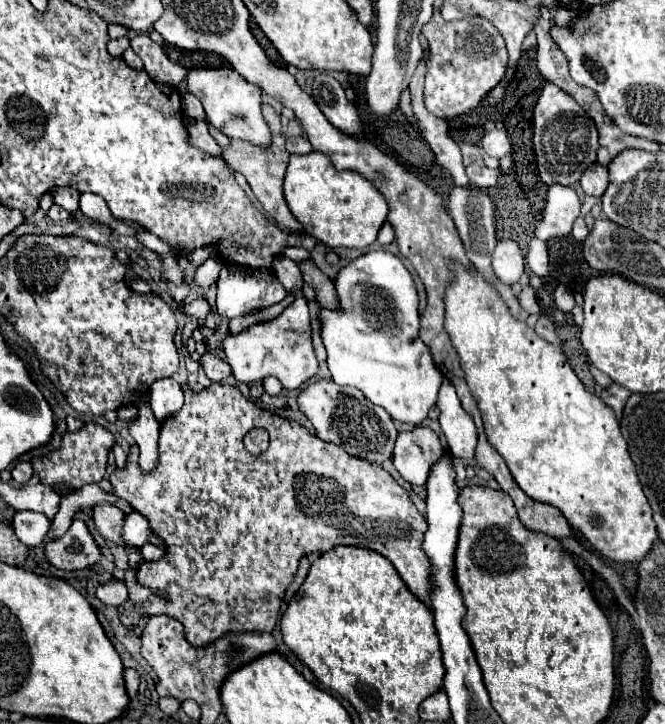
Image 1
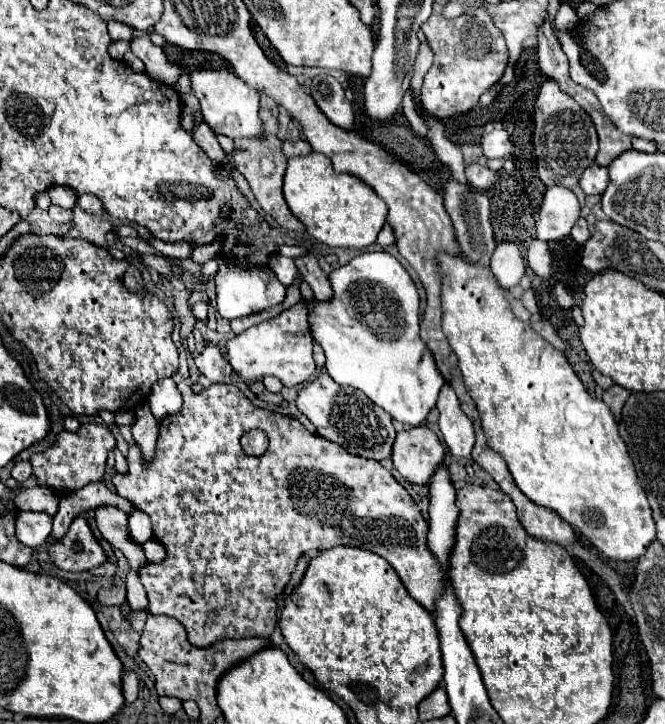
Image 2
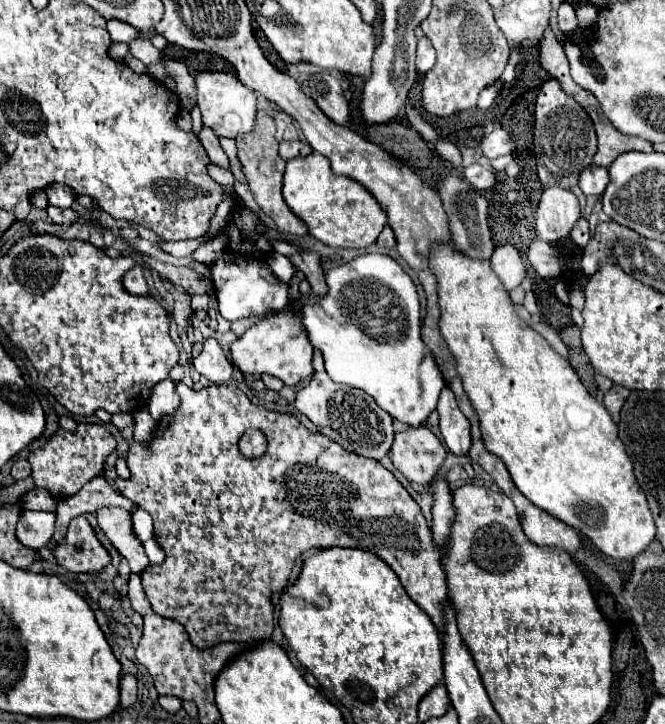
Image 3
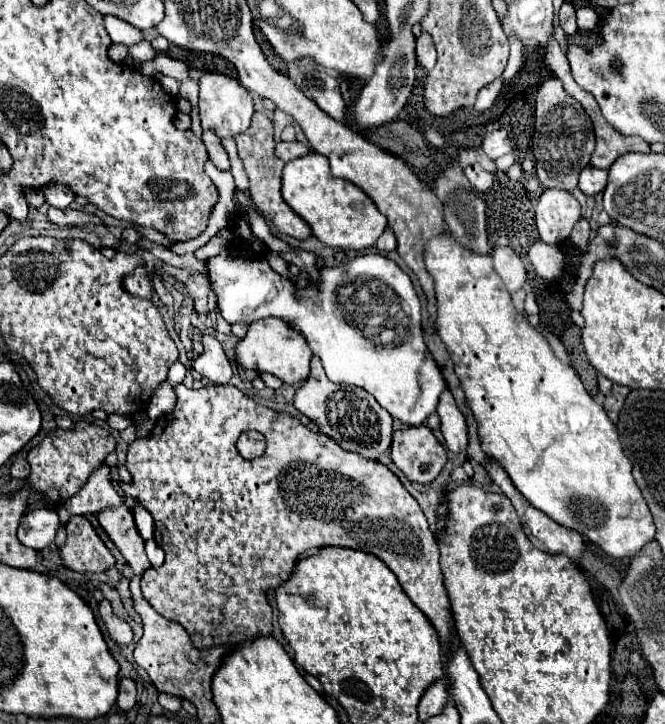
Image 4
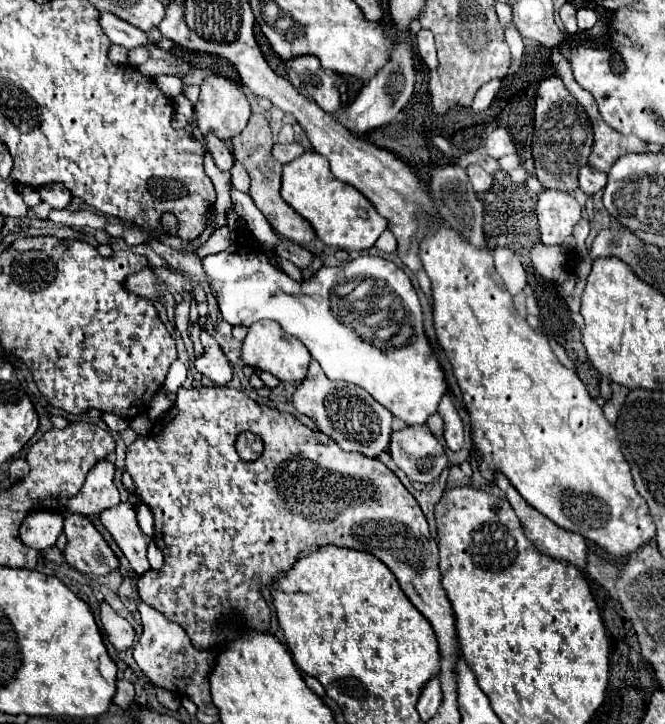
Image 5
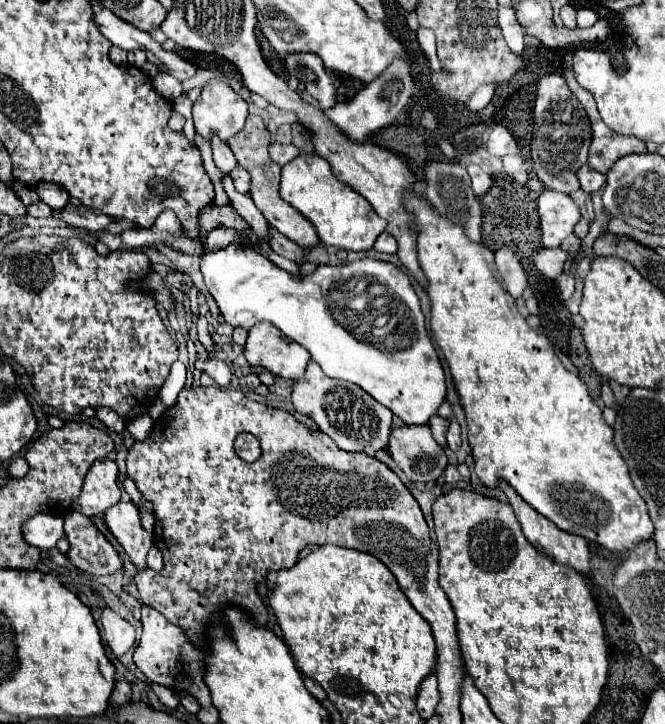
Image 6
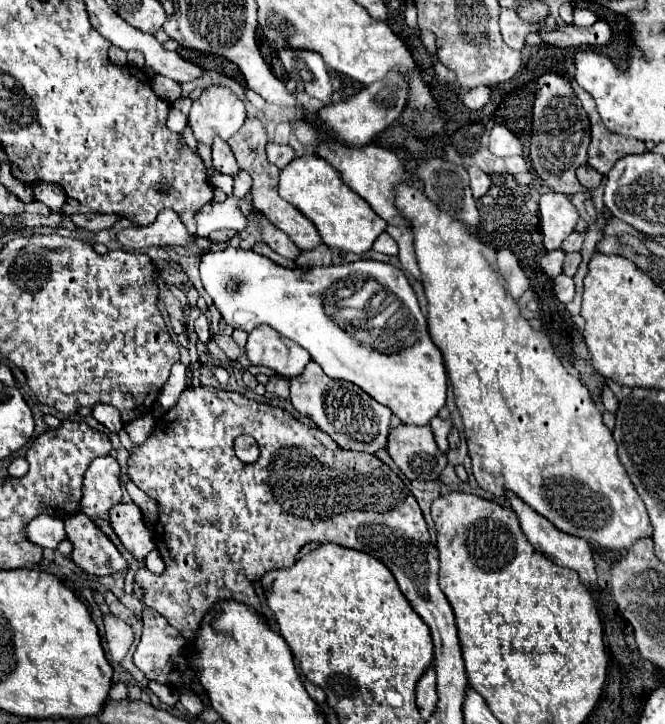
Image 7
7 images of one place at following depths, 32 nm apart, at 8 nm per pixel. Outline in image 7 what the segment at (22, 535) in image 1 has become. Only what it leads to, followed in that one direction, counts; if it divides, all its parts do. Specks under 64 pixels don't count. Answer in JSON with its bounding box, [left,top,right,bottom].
[28,516,66,550]

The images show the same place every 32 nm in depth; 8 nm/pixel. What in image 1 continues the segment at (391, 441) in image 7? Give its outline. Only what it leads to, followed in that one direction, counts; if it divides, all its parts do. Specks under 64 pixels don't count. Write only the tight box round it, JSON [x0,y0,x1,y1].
[394,426,444,486]

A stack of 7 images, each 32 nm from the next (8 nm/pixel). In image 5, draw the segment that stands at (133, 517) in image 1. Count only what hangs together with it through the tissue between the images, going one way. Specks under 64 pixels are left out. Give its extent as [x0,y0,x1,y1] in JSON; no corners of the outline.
[136,504,154,536]

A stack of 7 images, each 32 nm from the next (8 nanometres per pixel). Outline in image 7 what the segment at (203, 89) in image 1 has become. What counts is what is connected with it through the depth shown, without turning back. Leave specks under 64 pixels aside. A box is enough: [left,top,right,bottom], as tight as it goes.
[188,86,246,146]

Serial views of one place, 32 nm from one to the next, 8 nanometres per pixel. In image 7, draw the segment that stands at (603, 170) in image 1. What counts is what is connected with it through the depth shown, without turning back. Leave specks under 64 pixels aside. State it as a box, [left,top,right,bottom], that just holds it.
[576,166,602,190]

